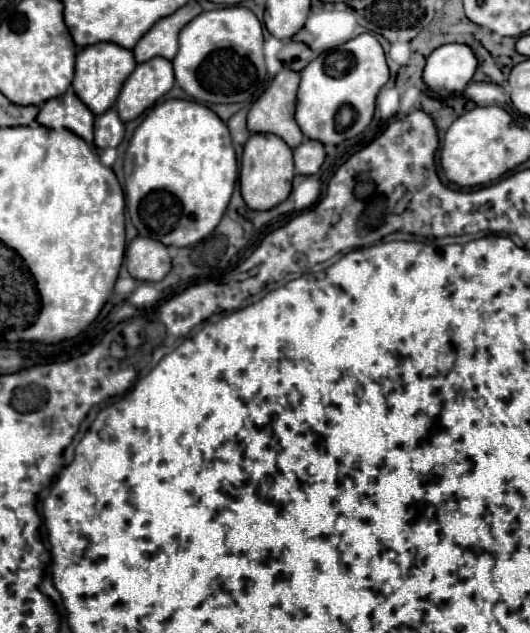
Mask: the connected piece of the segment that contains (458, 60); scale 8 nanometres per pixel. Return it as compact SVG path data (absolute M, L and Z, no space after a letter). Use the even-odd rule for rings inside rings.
M444 44L436 48L424 66L424 84L440 96L458 94L474 76L478 62L466 44Z

